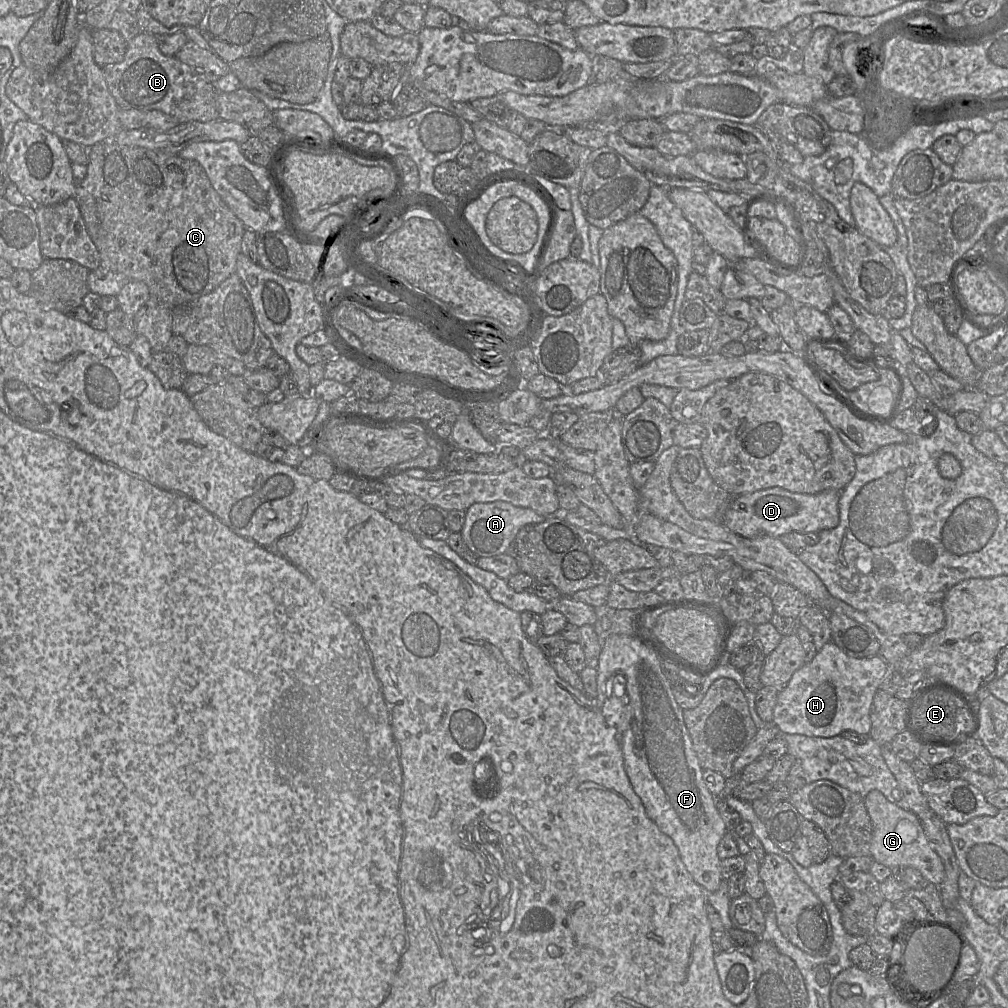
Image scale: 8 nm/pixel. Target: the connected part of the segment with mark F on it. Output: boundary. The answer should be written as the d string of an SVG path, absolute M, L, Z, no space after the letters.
M613 634L602 644L596 671L595 703L606 723L617 731L627 776L642 801L646 815L673 840L692 879L704 890L716 891L724 877L717 847L727 828L716 808L716 797L703 781L703 769L684 723L683 709L674 698L670 683L663 673L662 662L652 650L631 635Z

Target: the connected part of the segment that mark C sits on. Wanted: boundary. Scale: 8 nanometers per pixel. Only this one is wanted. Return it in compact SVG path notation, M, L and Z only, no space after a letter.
M106 140L88 149L87 173L85 178L76 184L74 198L78 204L86 229L99 252L99 268L109 270L126 281L144 282L149 289L152 301L169 309L174 309L209 294L224 280L236 273L236 261L241 253L241 242L246 227L230 210L217 191L213 188L206 172L199 163L187 160L178 154L137 146L124 146Z

